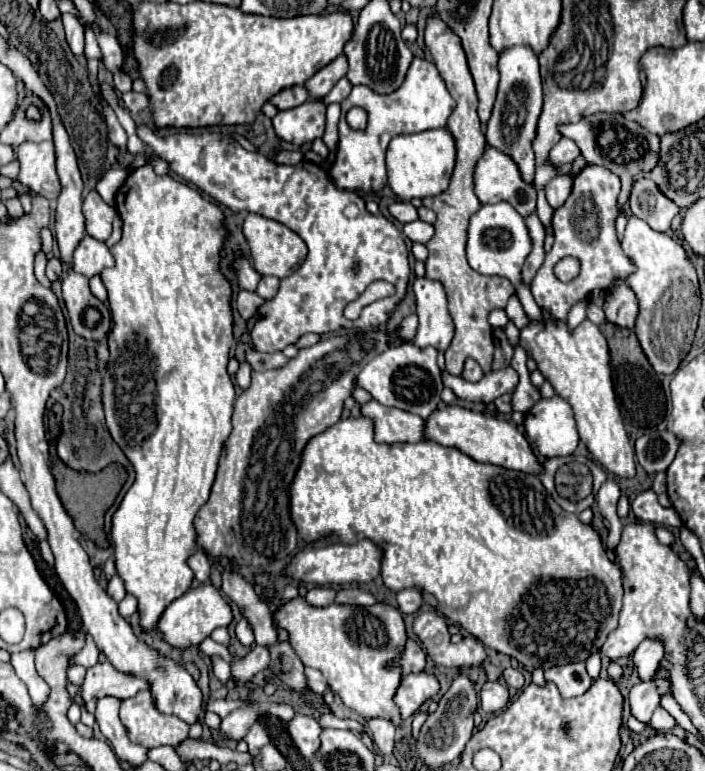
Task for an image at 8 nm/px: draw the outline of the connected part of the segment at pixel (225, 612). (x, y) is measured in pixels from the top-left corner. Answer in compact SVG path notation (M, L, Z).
M206 583L198 585L192 591L186 591L180 599L176 599L168 609L162 613L158 621L158 633L176 649L184 649L188 645L200 645L210 633L218 627L228 627L232 623L232 607L230 603L220 595L220 589Z

